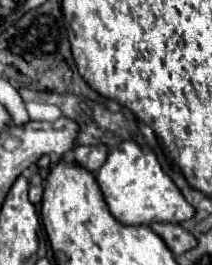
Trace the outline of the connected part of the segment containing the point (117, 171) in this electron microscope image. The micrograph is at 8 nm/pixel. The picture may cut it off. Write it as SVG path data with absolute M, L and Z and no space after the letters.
M123 141L115 149L109 149L107 161L97 171L95 181L111 215L123 225L147 225L153 221L181 223L195 215L195 209L185 201L169 175L163 173L155 153L143 153L135 141Z

